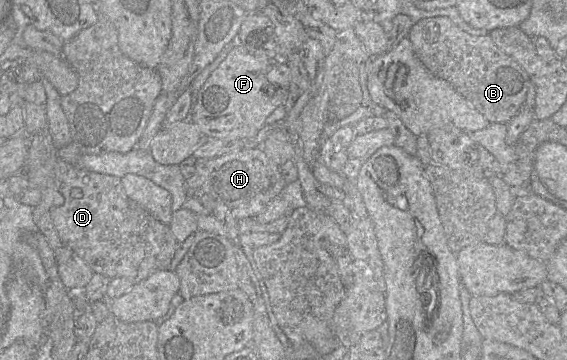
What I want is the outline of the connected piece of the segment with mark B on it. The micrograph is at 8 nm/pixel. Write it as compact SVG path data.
M436 16L414 23L407 37L415 55L428 71L451 84L490 123L508 124L523 107L530 76L496 46L489 34L470 35L448 17Z

